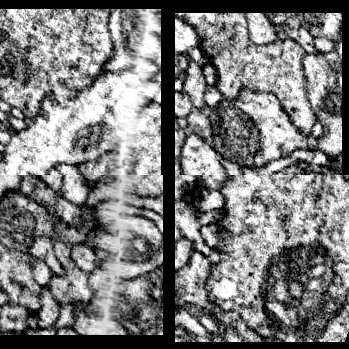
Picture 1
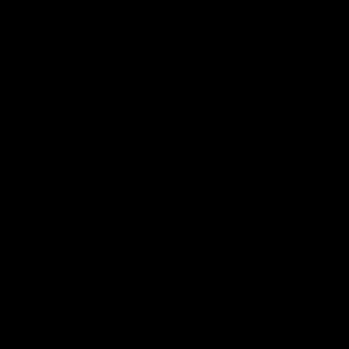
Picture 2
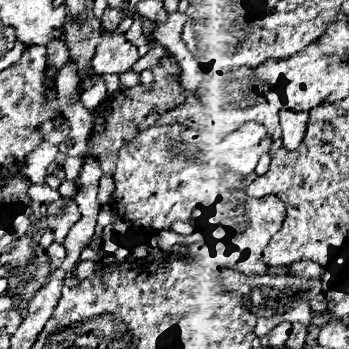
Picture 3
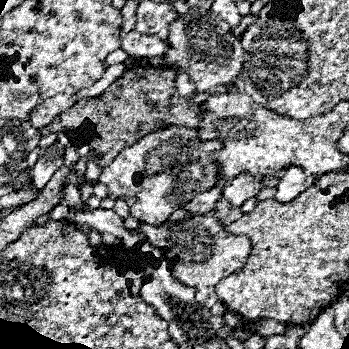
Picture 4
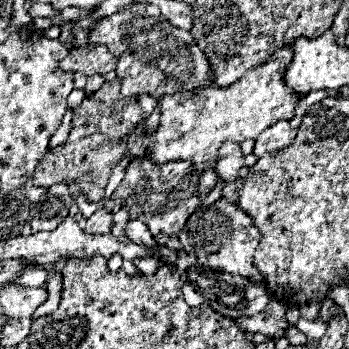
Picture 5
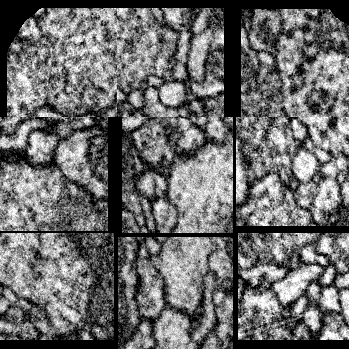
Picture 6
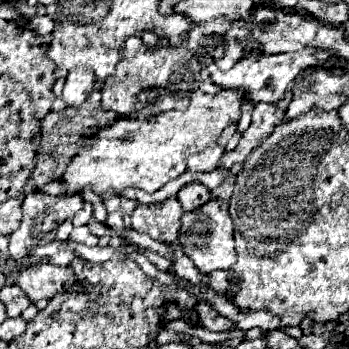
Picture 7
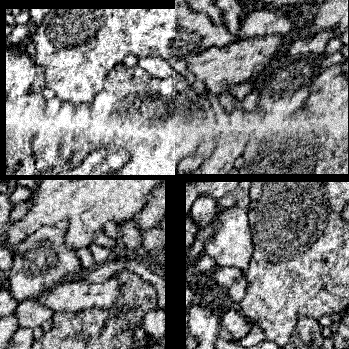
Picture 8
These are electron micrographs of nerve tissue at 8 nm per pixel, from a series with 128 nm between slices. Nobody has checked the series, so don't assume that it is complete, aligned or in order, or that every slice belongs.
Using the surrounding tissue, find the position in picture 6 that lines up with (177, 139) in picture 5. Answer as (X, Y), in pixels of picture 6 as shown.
(204, 200)

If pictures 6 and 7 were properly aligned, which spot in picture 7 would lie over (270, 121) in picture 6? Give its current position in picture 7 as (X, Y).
(78, 137)

